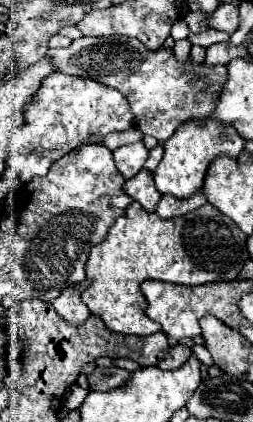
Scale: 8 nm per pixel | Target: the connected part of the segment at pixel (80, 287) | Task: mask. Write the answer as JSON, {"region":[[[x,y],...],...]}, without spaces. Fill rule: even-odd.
{"region":[[[87,280],[81,282],[81,284],[75,284],[75,286],[69,286],[65,288],[53,302],[51,306],[55,308],[55,312],[69,324],[73,326],[79,326],[83,324],[87,318],[89,318],[89,310],[87,306],[81,302],[81,292],[85,290],[87,286]]]}

